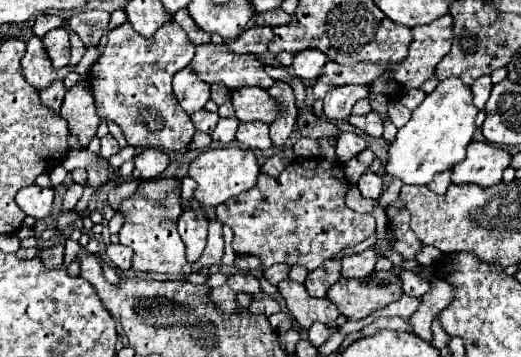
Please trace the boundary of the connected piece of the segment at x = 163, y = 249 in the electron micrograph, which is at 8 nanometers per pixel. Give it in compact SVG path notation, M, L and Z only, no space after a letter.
M161 179L159 181L145 181L139 185L137 193L131 199L125 199L119 209L125 215L125 223L121 227L119 241L121 245L127 245L133 249L133 269L135 271L157 271L157 273L169 273L169 275L189 275L195 271L201 271L203 267L219 265L223 257L223 235L221 235L221 223L211 221L209 223L209 237L207 247L199 261L189 263L185 257L185 243L177 233L177 223L169 219L167 215L161 215Z

